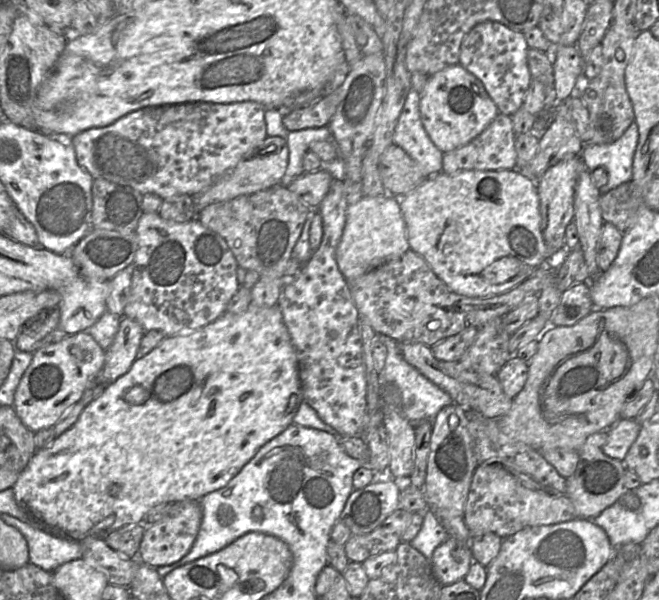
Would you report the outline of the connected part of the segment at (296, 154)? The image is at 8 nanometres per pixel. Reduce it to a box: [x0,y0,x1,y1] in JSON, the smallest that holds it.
[281,127,330,187]

